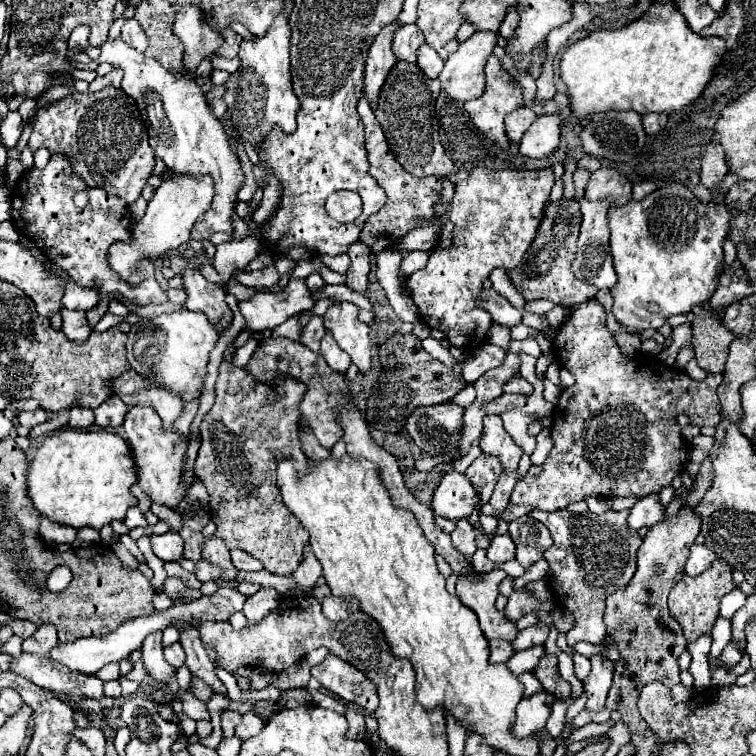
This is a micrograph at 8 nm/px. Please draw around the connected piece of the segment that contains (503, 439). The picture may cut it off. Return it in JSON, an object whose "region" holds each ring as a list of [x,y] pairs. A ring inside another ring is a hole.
{"region":[[[487,415],[483,419],[483,431],[479,435],[479,447],[485,455],[495,455],[501,461],[503,473],[515,471],[523,449],[511,443],[507,431],[503,431],[503,423],[499,415]]]}

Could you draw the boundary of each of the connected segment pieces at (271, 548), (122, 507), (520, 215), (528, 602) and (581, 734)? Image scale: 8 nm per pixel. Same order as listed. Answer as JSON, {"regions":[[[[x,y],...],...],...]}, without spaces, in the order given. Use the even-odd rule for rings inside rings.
{"regions":[[[[233,365],[219,367],[219,379],[215,385],[215,403],[211,411],[201,421],[201,449],[195,461],[195,475],[203,479],[209,499],[211,499],[211,519],[217,523],[217,535],[225,539],[231,549],[241,549],[251,557],[263,561],[263,567],[273,575],[291,575],[309,543],[307,531],[299,525],[295,515],[285,507],[281,493],[277,489],[275,477],[275,457],[291,455],[299,465],[305,463],[305,453],[297,439],[299,431],[299,403],[307,391],[305,383],[295,379],[279,379],[279,387],[267,387],[255,377],[247,375],[245,369]]],[[[63,429],[47,435],[45,441],[39,445],[35,457],[31,459],[27,471],[27,495],[33,507],[43,517],[75,529],[81,527],[101,529],[103,525],[109,525],[113,519],[123,521],[127,509],[137,505],[137,499],[129,491],[133,483],[135,483],[135,467],[131,467],[131,455],[127,455],[127,443],[123,441],[121,435],[105,429],[95,429],[95,431]]],[[[475,167],[465,181],[455,185],[449,207],[437,201],[433,217],[417,221],[417,227],[439,221],[441,233],[437,247],[429,251],[425,269],[409,275],[405,279],[405,289],[419,307],[423,323],[443,331],[453,347],[467,347],[471,351],[483,345],[493,321],[487,311],[475,307],[475,295],[479,295],[483,281],[495,267],[511,271],[521,263],[527,247],[535,239],[553,183],[551,169],[493,171]]],[[[519,589],[519,591],[513,591],[513,593],[511,593],[503,615],[505,615],[507,621],[519,621],[523,615],[527,615],[527,613],[531,613],[531,611],[535,611],[535,609],[551,611],[551,609],[553,609],[553,603],[551,603],[551,601],[539,603],[539,601],[535,601],[525,589]]],[[[610,719],[608,722],[604,723],[594,723],[587,724],[583,727],[577,728],[569,737],[564,741],[566,744],[571,744],[575,741],[584,740],[590,737],[606,734],[615,723]]]]}

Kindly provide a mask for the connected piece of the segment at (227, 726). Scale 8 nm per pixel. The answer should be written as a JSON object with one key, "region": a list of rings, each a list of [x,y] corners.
{"region":[[[223,711],[221,715],[221,727],[223,727],[223,735],[229,737],[233,735],[235,725],[241,721],[241,713],[239,711]]]}

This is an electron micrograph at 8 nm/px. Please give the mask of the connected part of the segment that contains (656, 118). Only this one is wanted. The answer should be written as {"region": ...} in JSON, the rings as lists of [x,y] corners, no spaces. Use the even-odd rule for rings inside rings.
{"region":[[[647,113],[643,115],[643,129],[647,135],[659,133],[667,123],[667,113]]]}

